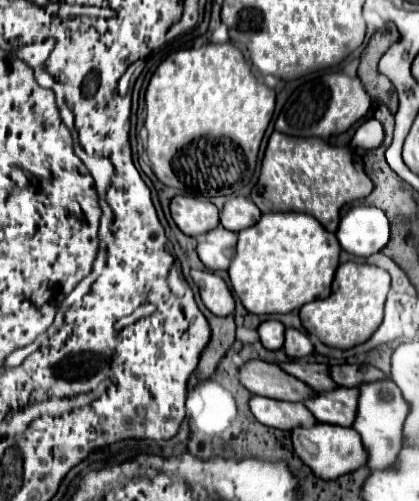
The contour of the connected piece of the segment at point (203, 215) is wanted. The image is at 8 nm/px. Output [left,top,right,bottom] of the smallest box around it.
[170,196,218,236]

